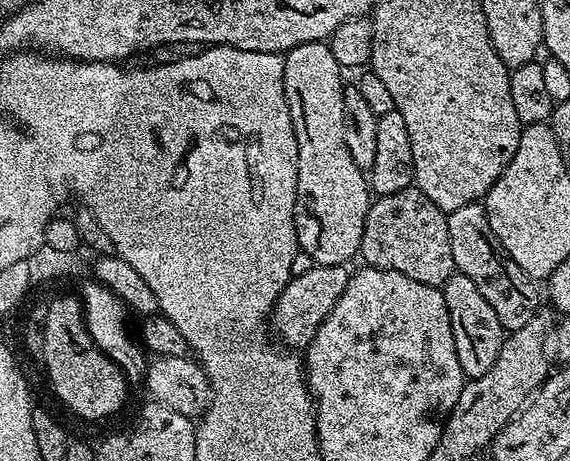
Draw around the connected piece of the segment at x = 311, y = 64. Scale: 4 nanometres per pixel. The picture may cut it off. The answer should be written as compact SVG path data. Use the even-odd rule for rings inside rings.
M325 41L300 44L298 58L284 57L284 96L292 116L292 128L298 145L298 183L294 205L294 227L299 251L307 253L320 266L341 266L362 249L364 220L372 201L367 175L358 167L344 141L344 85L343 67L332 56Z

